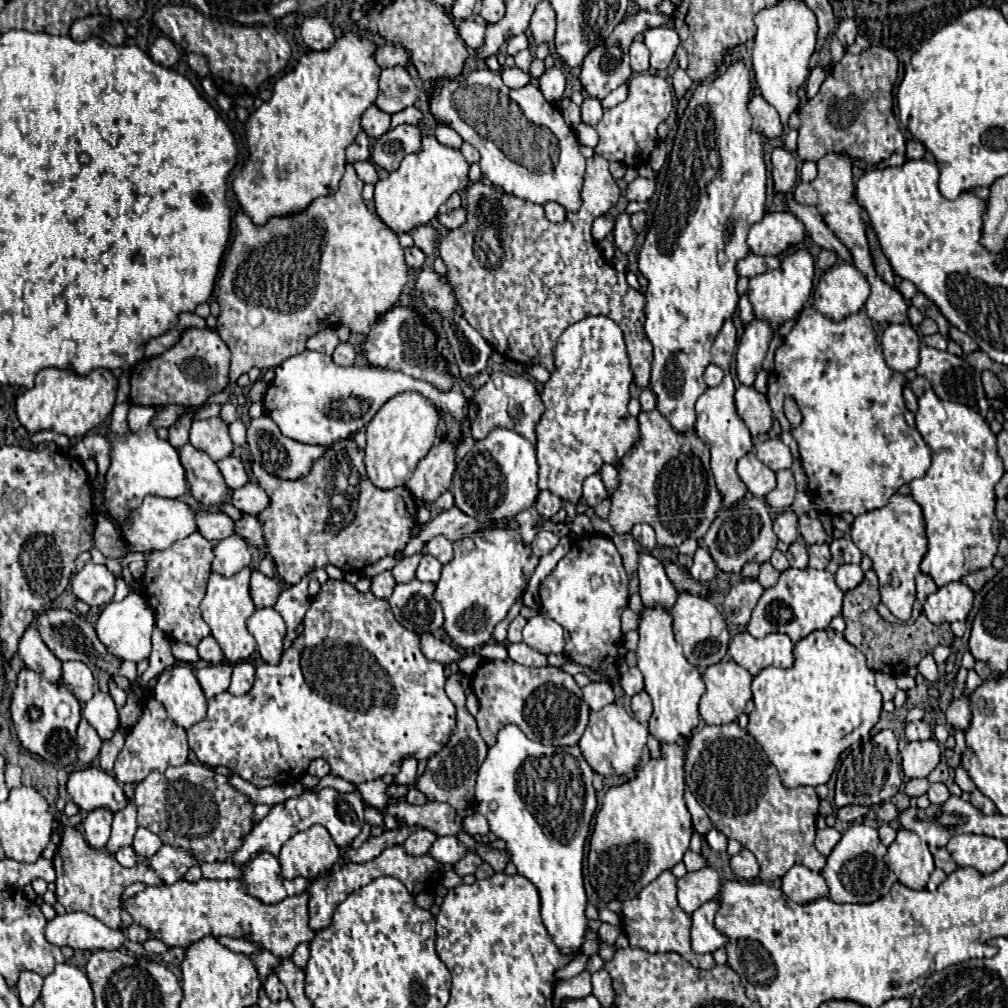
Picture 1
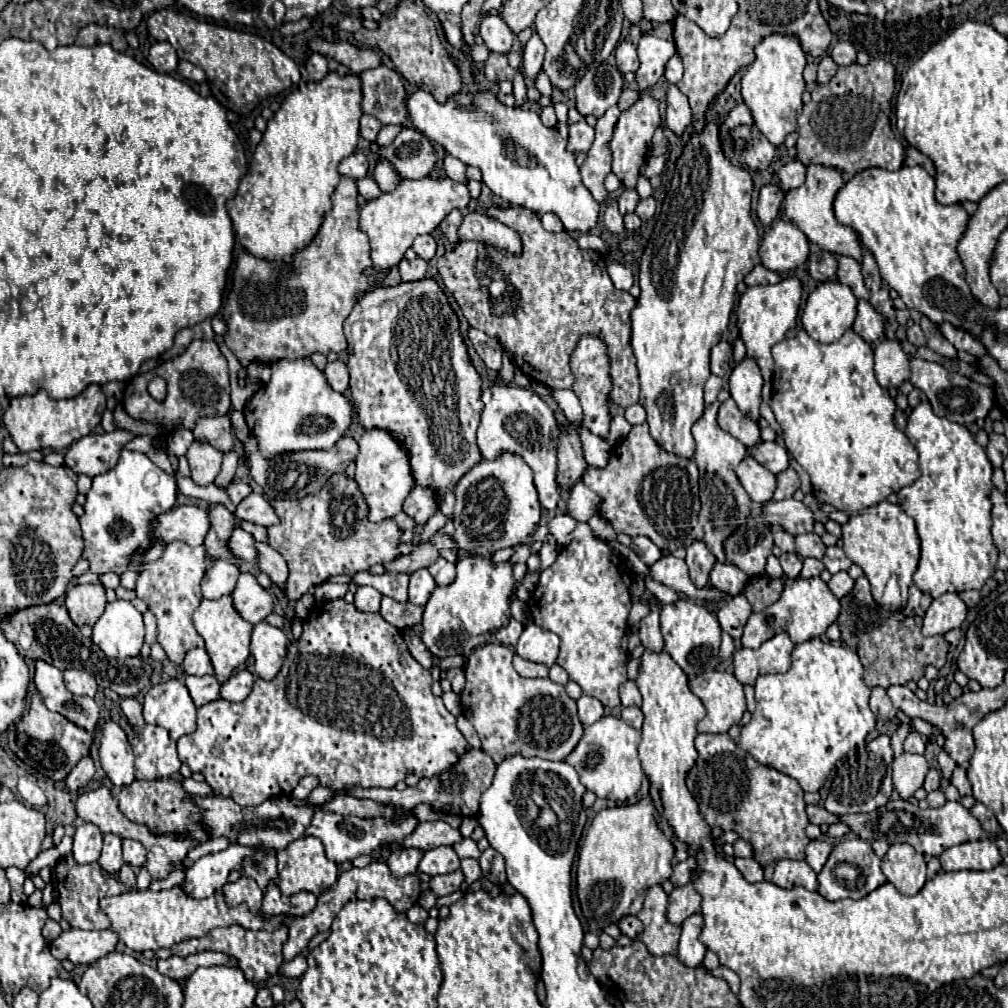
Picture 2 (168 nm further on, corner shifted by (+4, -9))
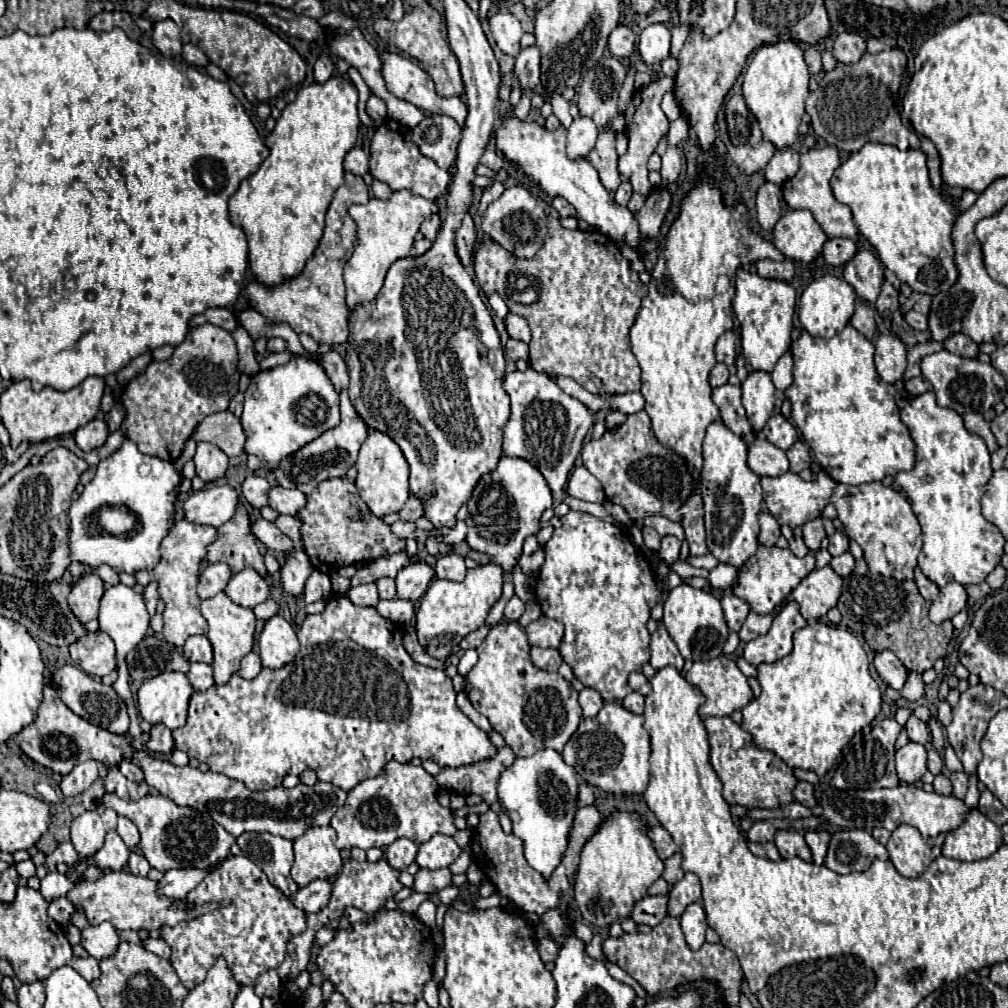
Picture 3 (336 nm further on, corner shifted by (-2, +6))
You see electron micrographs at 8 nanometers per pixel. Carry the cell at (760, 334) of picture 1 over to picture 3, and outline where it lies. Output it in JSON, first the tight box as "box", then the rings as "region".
{"box":[742,371,774,433],"region":[[[754,371],[742,383],[742,405],[754,433],[760,433],[774,411],[774,383],[768,373]]]}

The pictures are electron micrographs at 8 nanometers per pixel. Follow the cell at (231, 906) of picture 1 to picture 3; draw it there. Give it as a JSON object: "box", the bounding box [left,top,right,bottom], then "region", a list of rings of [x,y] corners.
{"box":[66,871,218,931],"region":[[[104,871],[104,875],[96,881],[82,879],[74,883],[74,887],[66,893],[66,897],[72,901],[76,909],[84,911],[90,925],[110,921],[116,929],[132,929],[132,931],[138,931],[138,929],[150,931],[150,929],[160,929],[162,925],[174,927],[180,921],[194,919],[218,907],[216,903],[208,903],[208,905],[194,907],[192,911],[178,909],[176,905],[178,901],[172,901],[168,897],[158,897],[156,881],[150,881],[148,877],[132,875],[130,871]]]}

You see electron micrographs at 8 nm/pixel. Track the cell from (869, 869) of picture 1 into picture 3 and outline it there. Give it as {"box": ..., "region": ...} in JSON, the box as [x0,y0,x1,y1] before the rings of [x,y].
{"box":[824,829,886,875],"region":[[[852,829],[832,835],[824,865],[840,875],[848,875],[852,871],[866,871],[874,859],[886,861],[886,847],[864,829]]]}

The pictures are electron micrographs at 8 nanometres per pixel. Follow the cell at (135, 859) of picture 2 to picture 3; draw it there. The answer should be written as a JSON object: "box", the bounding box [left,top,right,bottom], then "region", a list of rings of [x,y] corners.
{"box":[116,815,140,847],"region":[[[118,815],[118,827],[116,827],[116,833],[122,837],[122,841],[124,841],[128,847],[136,847],[138,841],[140,841],[138,827],[136,827],[128,817]]]}

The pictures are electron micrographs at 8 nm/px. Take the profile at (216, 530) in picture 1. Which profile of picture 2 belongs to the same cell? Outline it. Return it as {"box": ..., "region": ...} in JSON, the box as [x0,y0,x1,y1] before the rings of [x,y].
{"box":[228,526,256,562],"region":[[[236,526],[232,530],[232,536],[228,540],[228,550],[236,556],[236,558],[242,558],[242,560],[248,560],[248,562],[254,562],[256,560],[256,548],[254,548],[254,538],[244,532],[240,526]]]}

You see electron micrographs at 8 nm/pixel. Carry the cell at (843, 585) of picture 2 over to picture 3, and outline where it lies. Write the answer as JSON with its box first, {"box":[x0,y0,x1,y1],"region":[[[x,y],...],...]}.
{"box":[830,551,854,577],"region":[[[846,551],[846,553],[838,555],[838,557],[834,557],[834,559],[830,561],[830,567],[832,567],[840,577],[848,577],[848,575],[852,573],[852,569],[854,569],[854,557],[852,557],[852,553]]]}

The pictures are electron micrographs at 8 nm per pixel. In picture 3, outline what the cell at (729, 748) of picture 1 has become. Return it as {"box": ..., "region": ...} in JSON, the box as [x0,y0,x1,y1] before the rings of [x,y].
{"box":[704,717,796,809],"region":[[[706,717],[704,725],[710,743],[710,761],[722,779],[722,793],[728,805],[774,809],[782,803],[792,803],[796,777],[782,759],[778,759],[772,751],[758,749],[750,733],[736,725],[730,717]]]}

